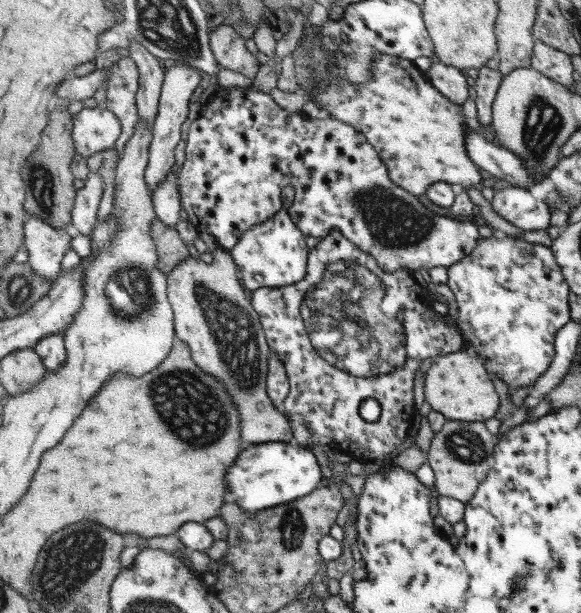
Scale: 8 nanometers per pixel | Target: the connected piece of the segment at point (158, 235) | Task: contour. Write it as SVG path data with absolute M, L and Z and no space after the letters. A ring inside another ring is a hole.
M162 220L152 222L152 237L156 241L156 249L160 255L159 266L167 274L172 272L182 260L190 258L190 250L186 239L180 238L178 230L167 226Z

